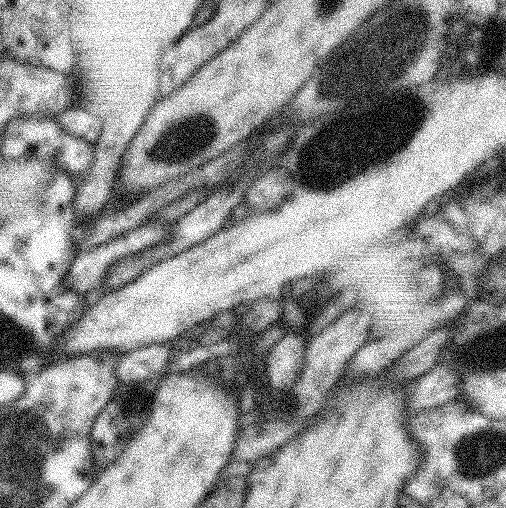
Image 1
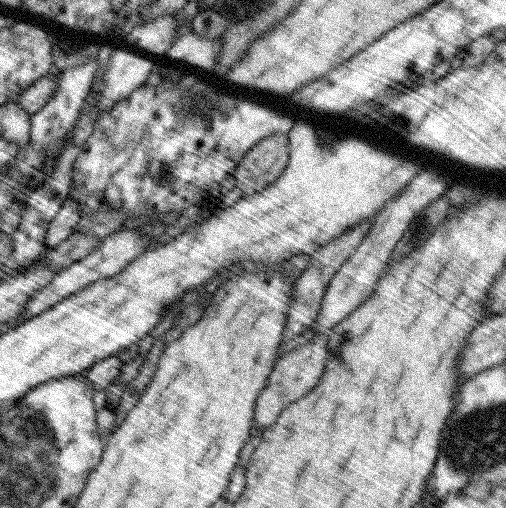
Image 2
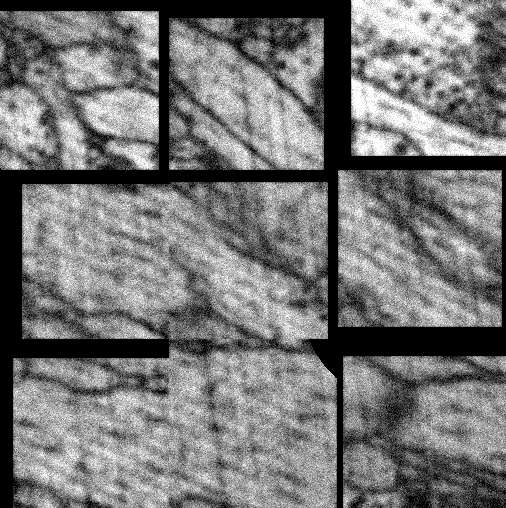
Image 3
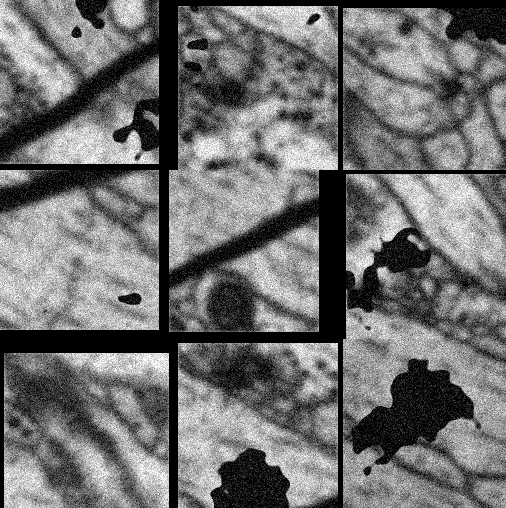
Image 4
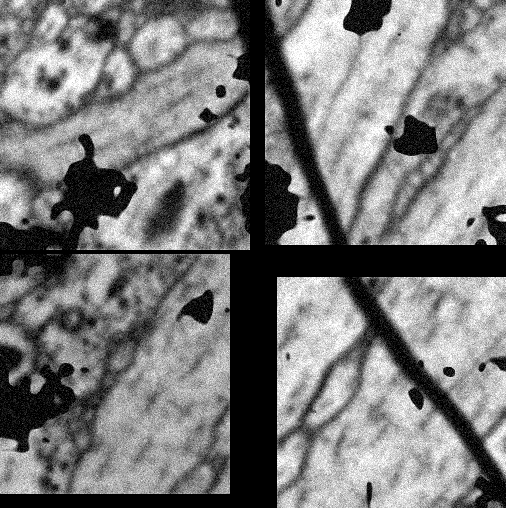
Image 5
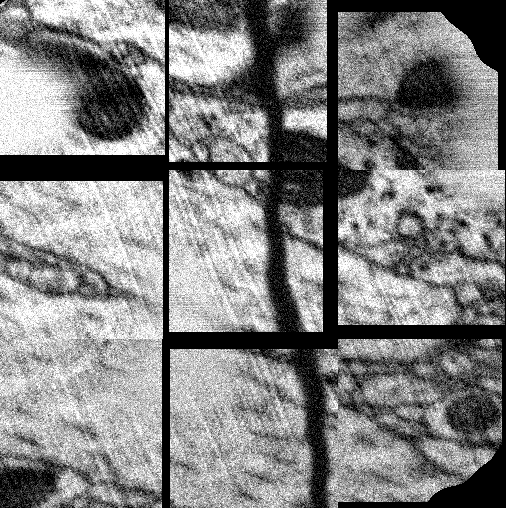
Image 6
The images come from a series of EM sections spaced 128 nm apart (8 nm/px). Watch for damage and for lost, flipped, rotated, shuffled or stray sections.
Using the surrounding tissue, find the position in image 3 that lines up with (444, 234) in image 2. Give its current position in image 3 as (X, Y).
(53, 264)

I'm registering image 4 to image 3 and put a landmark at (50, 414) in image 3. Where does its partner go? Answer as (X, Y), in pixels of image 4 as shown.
(477, 437)

